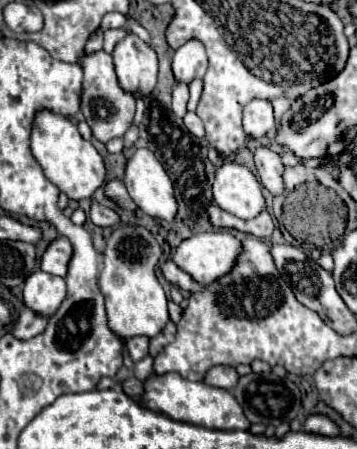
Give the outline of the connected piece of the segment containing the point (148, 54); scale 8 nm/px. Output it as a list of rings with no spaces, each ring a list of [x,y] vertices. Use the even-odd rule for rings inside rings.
[[[136,35],[120,41],[112,53],[118,83],[134,97],[150,97],[158,81],[158,55]],[[140,93],[140,95],[136,95]]]

